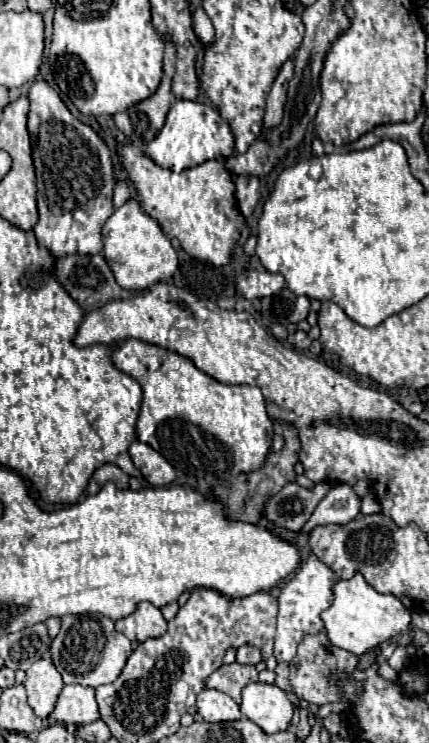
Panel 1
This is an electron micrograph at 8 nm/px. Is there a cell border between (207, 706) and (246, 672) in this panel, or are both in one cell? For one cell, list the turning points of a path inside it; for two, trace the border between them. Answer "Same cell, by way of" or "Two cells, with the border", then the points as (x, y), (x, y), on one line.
Two cells, with the border (205, 688), (217, 689), (218, 691), (222, 691), (222, 693), (230, 695), (230, 697), (232, 697), (232, 699), (234, 699), (236, 703), (239, 703)

